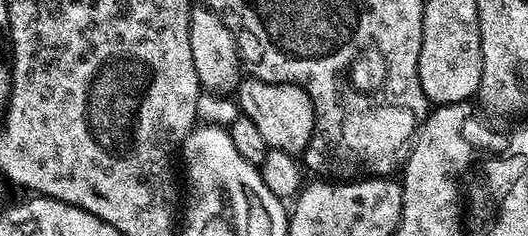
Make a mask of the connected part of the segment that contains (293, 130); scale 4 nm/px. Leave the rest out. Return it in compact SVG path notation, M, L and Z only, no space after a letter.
M247 76L239 83L237 97L238 113L253 120L267 147L296 156L302 155L315 128L315 109L310 95L291 82L262 82L259 78Z

